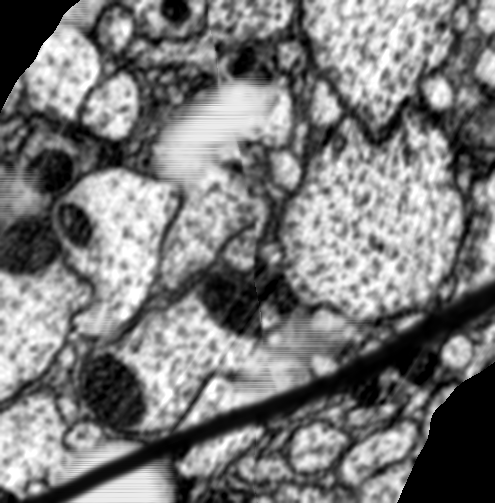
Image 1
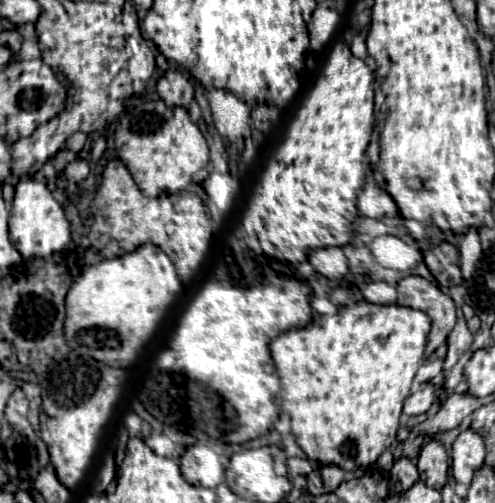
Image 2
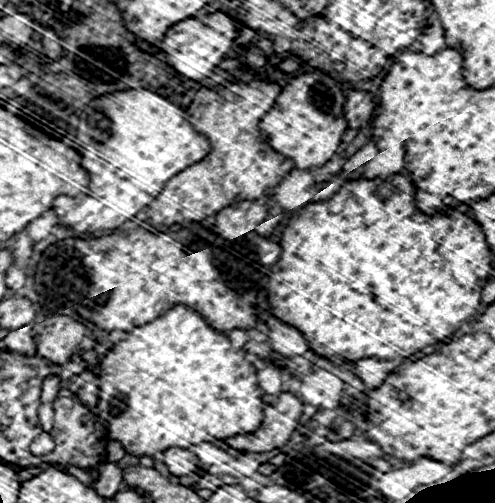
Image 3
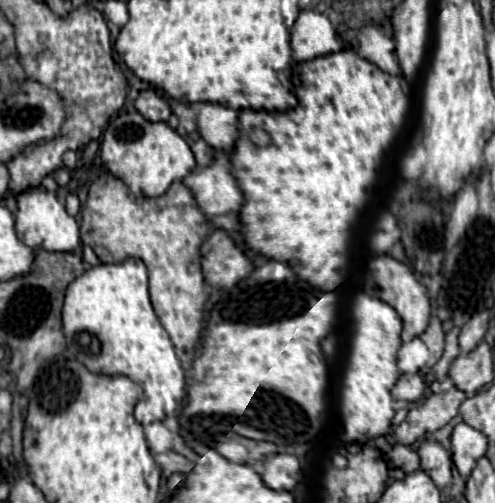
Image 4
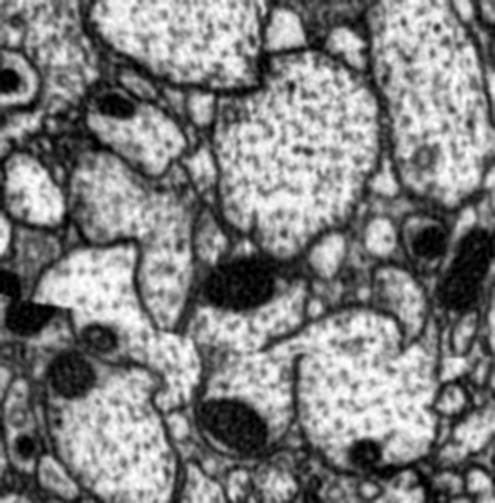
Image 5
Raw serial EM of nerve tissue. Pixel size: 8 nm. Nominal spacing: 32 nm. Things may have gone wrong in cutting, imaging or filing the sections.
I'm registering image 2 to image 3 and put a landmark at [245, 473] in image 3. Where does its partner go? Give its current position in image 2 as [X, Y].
[468, 343]

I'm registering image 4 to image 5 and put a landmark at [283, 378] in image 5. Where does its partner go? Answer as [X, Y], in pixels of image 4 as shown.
[312, 360]

